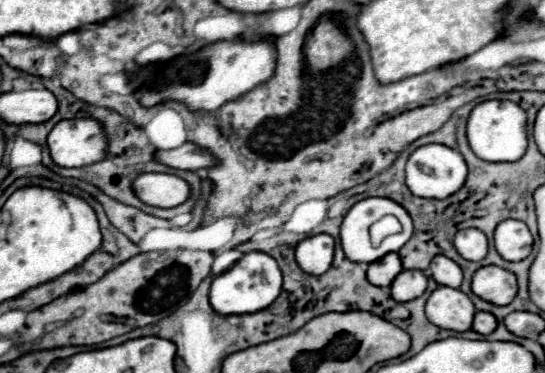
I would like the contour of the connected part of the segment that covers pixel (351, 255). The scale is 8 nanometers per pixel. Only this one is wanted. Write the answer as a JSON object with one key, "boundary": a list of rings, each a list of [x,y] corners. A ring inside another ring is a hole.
{"boundary":[[[364,198],[364,200],[356,202],[356,204],[348,210],[348,214],[344,216],[344,222],[342,222],[342,228],[340,228],[340,242],[342,242],[342,248],[344,248],[346,258],[352,260],[352,262],[368,262],[368,264],[380,260],[384,254],[398,252],[398,250],[410,240],[410,236],[412,236],[412,218],[410,218],[410,214],[408,214],[398,202],[394,202],[394,200],[390,200],[390,198]],[[388,214],[392,214],[392,216],[396,216],[396,218],[400,220],[402,232],[400,232],[398,236],[386,238],[378,248],[374,248],[372,242],[370,242],[370,232],[368,232],[368,230],[370,230],[370,226],[372,226],[376,220],[380,220],[382,216],[388,216]]]}

